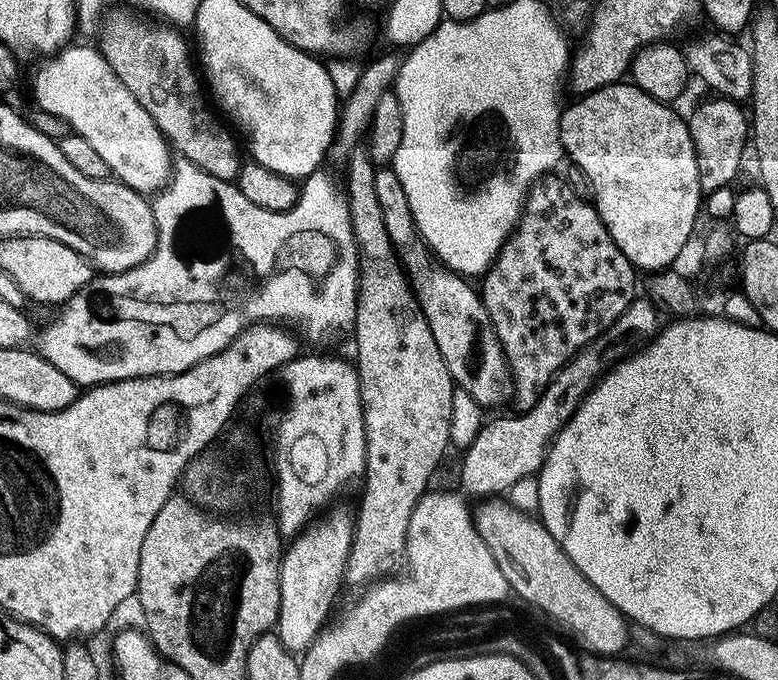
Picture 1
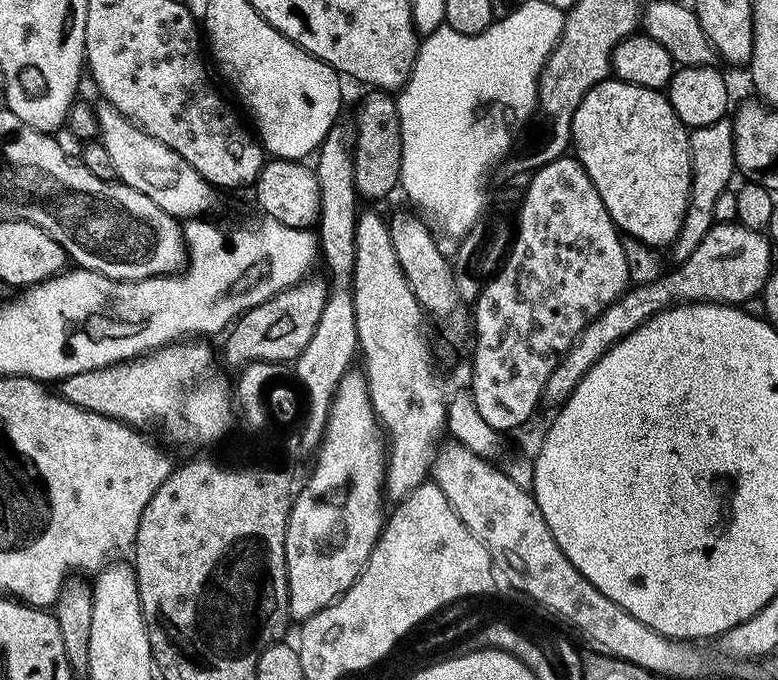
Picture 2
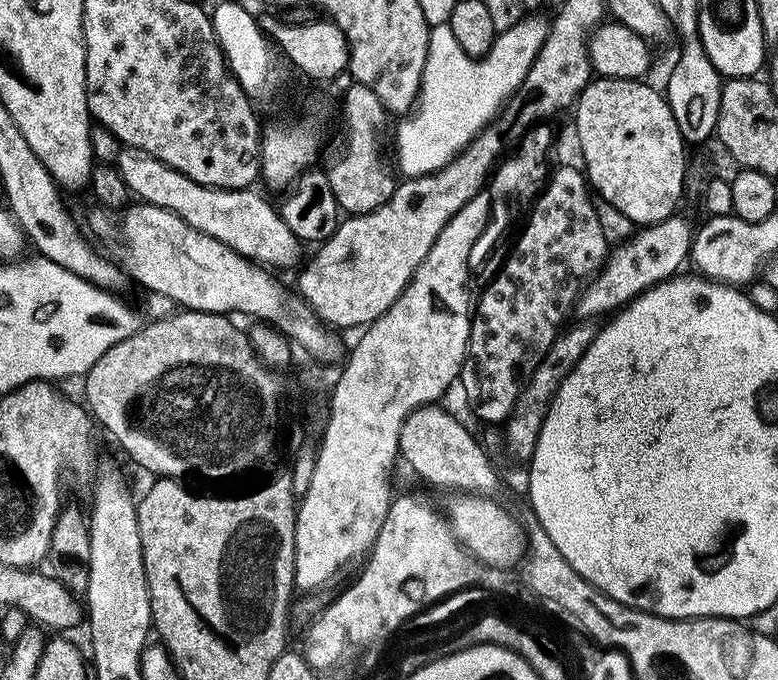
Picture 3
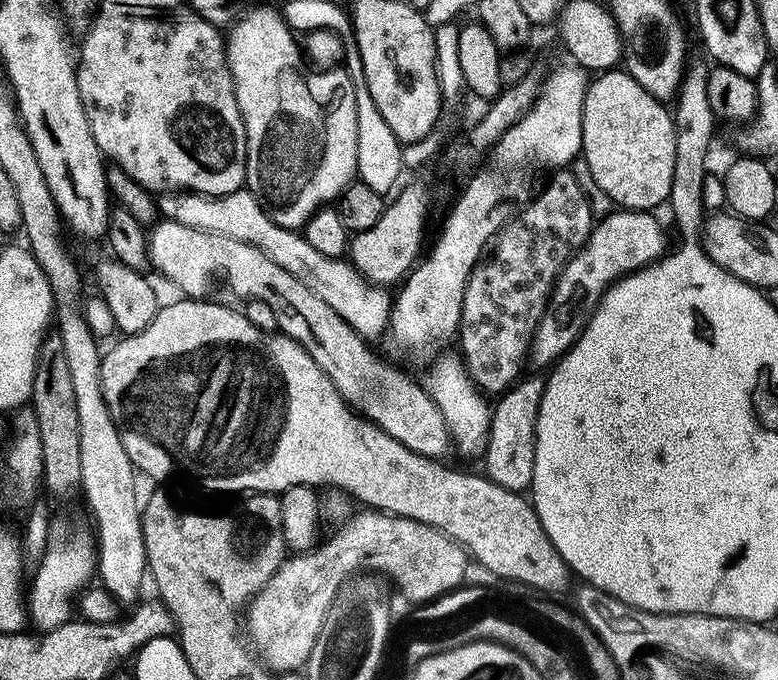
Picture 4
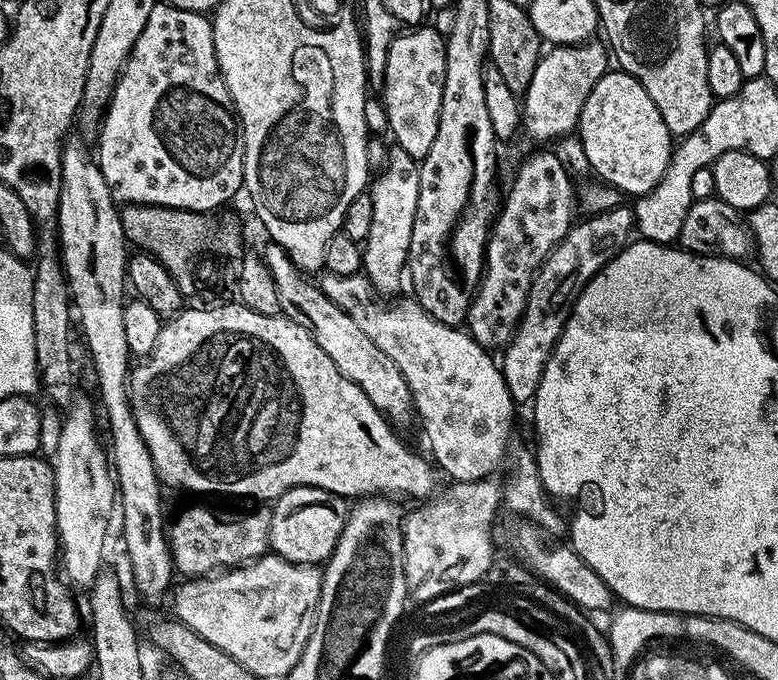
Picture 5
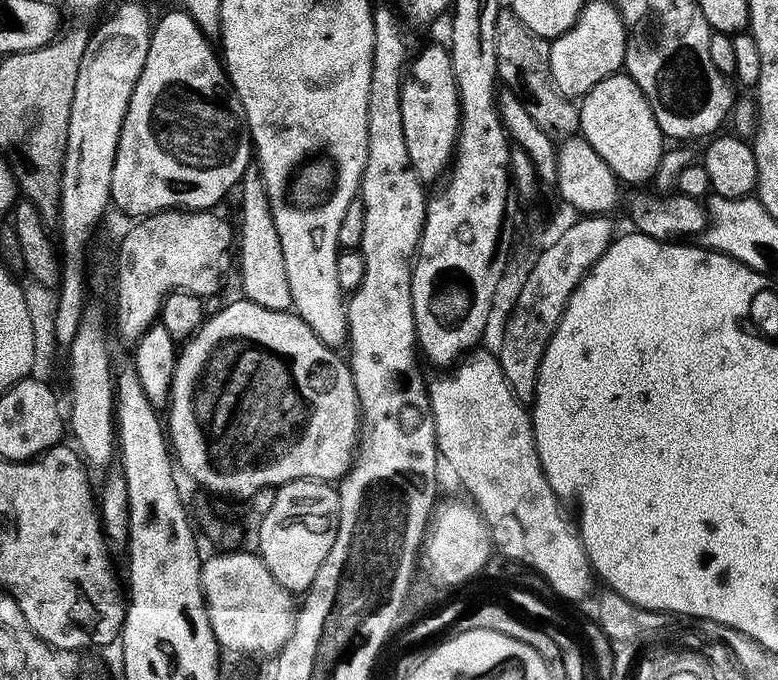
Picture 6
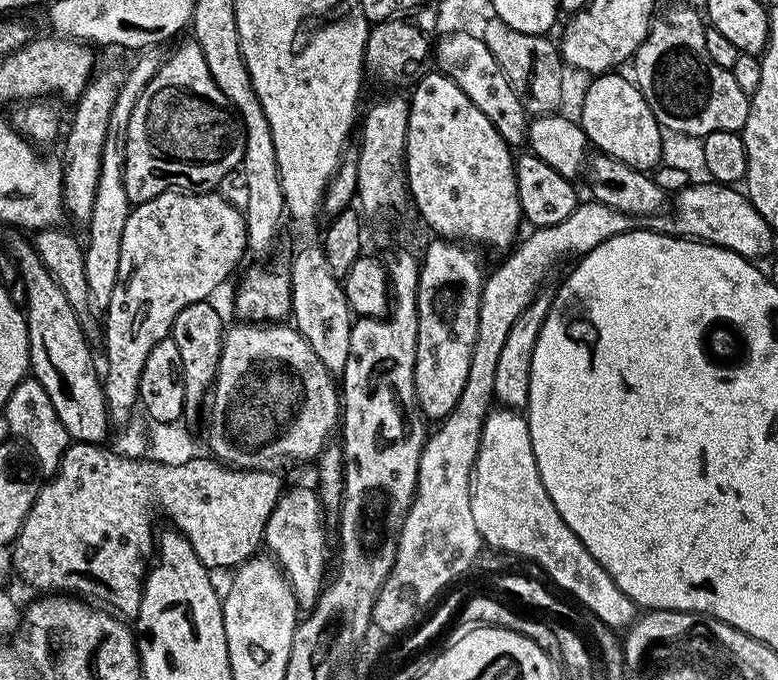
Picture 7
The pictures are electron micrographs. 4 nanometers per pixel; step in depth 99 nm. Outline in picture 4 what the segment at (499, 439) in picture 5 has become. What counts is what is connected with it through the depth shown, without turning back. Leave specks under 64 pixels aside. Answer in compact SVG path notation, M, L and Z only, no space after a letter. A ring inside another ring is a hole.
M241 190L225 196L210 197L195 192L164 194L159 197L158 212L161 217L182 226L222 234L262 250L271 260L278 262L282 270L290 270L290 274L294 274L294 278L298 278L298 282L302 282L310 294L318 294L318 298L322 298L322 302L326 302L326 306L330 306L330 310L341 316L359 336L372 342L375 336L383 332L385 335L393 304L393 297L390 294L388 296L389 289L370 286L347 259L322 254L314 250L314 246L310 246L310 242L299 231L275 224L264 211L263 204L251 192ZM456 354L444 355L437 355L431 361L432 369L429 370L428 377L423 377L422 383L428 389L430 398L438 406L438 410L442 410L442 418L446 418L446 426L452 436L455 451L460 451L464 456L483 457L488 444L488 433L492 427L492 408L487 404L489 401L485 393L468 377L463 359Z

